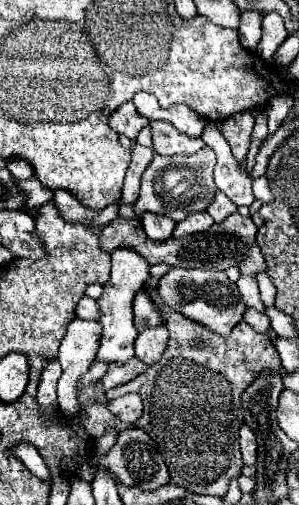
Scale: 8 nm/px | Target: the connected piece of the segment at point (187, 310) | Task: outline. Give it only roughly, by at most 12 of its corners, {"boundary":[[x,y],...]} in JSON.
{"boundary":[[170,269],[168,307],[222,337],[246,311],[216,269]]}

